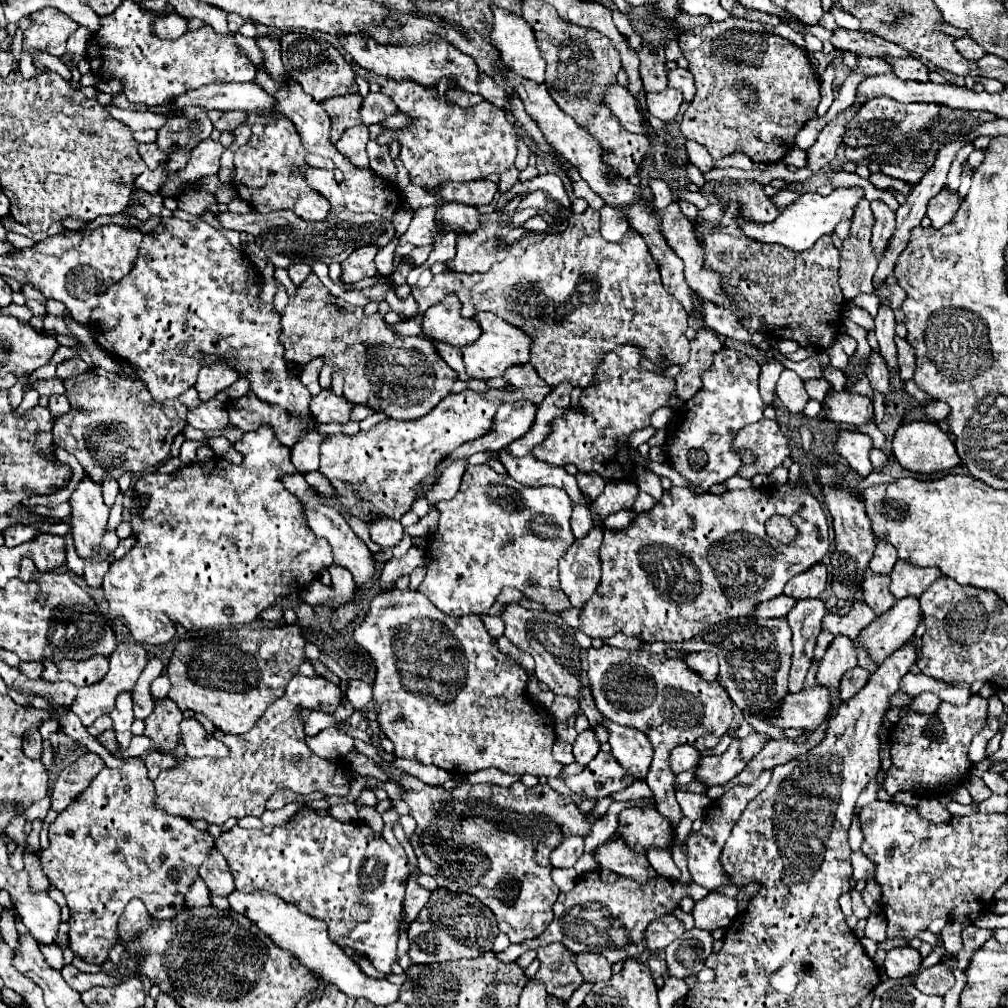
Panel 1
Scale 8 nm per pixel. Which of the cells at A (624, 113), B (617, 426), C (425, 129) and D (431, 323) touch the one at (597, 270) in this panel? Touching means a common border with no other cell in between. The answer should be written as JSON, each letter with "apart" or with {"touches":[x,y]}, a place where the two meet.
{"A":"apart","B":{"touches":[621,345]},"C":"apart","D":{"touches":[458,301]}}

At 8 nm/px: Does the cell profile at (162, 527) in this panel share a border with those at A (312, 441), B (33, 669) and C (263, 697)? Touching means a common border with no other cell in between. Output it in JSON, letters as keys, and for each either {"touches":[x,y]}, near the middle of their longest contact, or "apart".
{"A":{"touches":[291,460]},"B":"apart","C":{"touches":[226,626]}}

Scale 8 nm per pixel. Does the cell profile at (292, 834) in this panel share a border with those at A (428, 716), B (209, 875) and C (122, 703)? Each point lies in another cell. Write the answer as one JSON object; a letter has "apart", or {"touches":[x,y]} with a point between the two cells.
{"A":"apart","B":{"touches":[226,865]},"C":"apart"}

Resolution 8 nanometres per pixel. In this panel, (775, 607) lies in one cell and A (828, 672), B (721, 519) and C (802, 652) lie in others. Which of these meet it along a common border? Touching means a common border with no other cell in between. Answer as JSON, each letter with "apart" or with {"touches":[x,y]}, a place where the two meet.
{"A":"apart","B":{"touches":[764,601]},"C":{"touches":[791,609]}}

